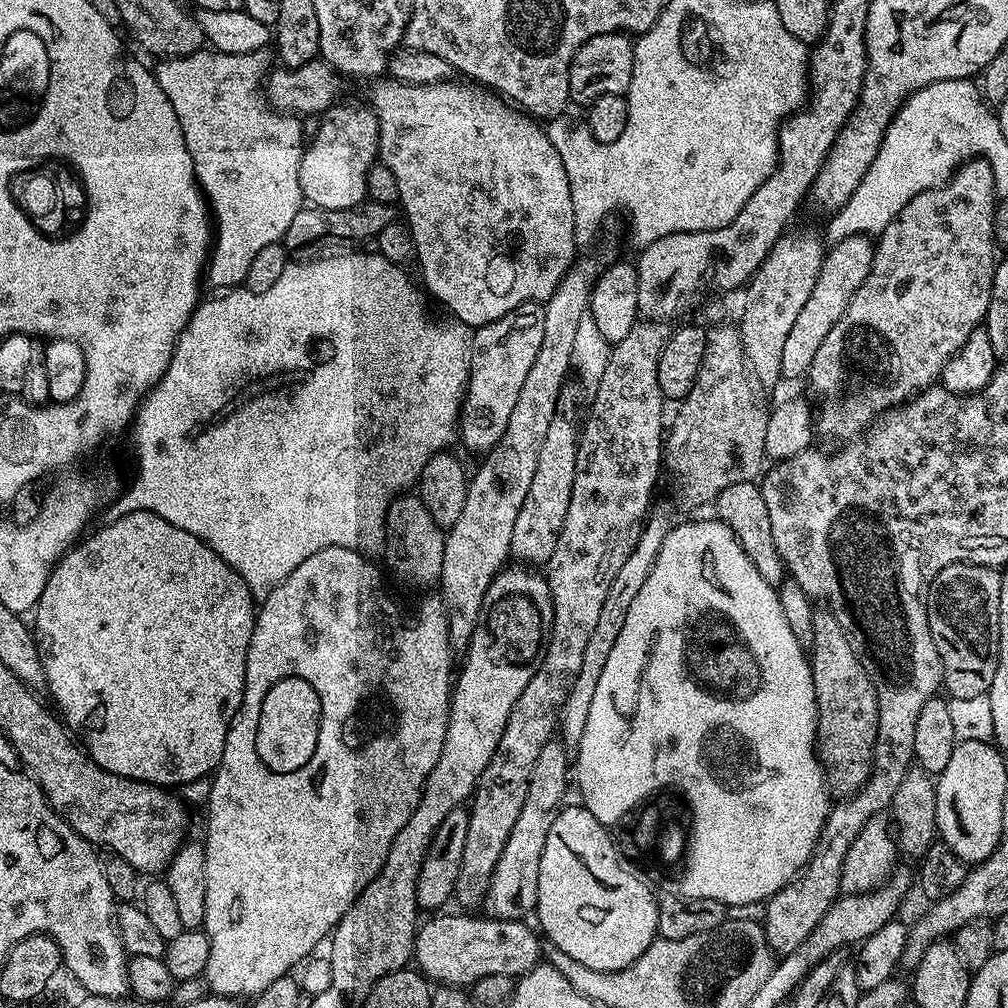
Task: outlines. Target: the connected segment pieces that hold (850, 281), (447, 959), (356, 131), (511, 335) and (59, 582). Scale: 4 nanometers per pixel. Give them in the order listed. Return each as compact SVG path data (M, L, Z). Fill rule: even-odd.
M863 234L848 236L825 251L818 282L814 282L814 290L810 290L810 298L806 298L806 306L802 306L798 318L794 321L794 330L790 330L786 347L782 350L780 375L785 381L796 380L799 376L801 379L807 373L814 362L814 354L818 354L818 346L822 346L822 338L830 334L834 322L838 322L846 306L850 306L850 298L854 298L858 286L866 282L872 269L873 251L873 241Z
M444 914L433 915L425 924L423 921L419 925L414 949L415 967L429 981L437 980L437 985L471 986L486 974L506 974L519 978L541 963L541 937L535 931L532 933L524 920L494 920L483 915L472 916L476 914L440 915Z
M343 102L323 113L321 129L312 140L307 141L304 153L298 166L298 182L302 186L302 194L305 201L313 208L325 208L326 210L346 210L357 208L365 203L368 191L366 190L366 174L377 163L380 150L380 123L377 122L371 107L351 108Z
M523 304L510 314L498 318L494 322L484 324L475 329L470 336L468 354L468 386L460 406L458 421L458 440L472 452L486 454L496 445L498 438L506 434L506 421L514 411L514 402L518 402L518 393L522 390L522 381L530 374L530 366L534 366L534 358L538 355L538 346L542 346L542 322L544 321L544 304Z
M126 512L115 518L117 520L98 529L93 536L85 535L79 543L65 552L64 557L52 567L46 590L42 590L40 600L36 603L34 635L38 641L42 666L45 668L47 691L52 692L56 699L55 707L63 723L75 733L79 743L98 767L124 776L127 780L144 780L157 786L192 784L204 775L207 777L215 773L226 746L228 728L236 719L236 713L240 711L240 704L244 701L246 654L257 614L254 597L248 591L244 579L221 556L214 554L210 546L203 544L194 534L166 522L166 518L156 512Z

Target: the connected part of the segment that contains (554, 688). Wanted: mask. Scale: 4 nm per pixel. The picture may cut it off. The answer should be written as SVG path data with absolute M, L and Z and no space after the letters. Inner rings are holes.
M641 319L637 322L630 334L622 338L622 342L611 345L606 374L602 374L591 393L592 413L585 418L584 424L582 420L582 427L578 432L576 473L574 490L570 494L570 510L566 510L566 522L562 522L558 546L554 546L554 554L546 565L546 579L552 595L552 637L542 658L542 666L534 674L534 678L526 682L526 690L518 694L518 702L514 702L514 710L510 710L510 718L506 718L506 730L494 750L494 758L490 758L490 766L482 770L475 793L471 797L466 847L462 849L462 866L458 866L458 882L454 893L455 903L464 907L461 909L472 910L475 909L472 908L475 904L476 907L483 905L494 866L498 866L498 858L502 858L506 838L510 838L510 830L514 830L514 822L518 822L518 814L522 814L522 802L526 802L526 790L530 786L530 774L534 774L538 754L542 754L542 746L553 739L558 728L560 707L570 694L570 686L574 686L578 679L578 670L582 666L590 634L598 622L602 605L606 602L606 594L610 594L614 574L618 574L622 562L630 558L630 550L634 550L640 529L644 527L649 515L648 503L652 500L656 479L662 473L662 445L666 435L666 401L658 386L658 358L670 335L668 326L667 323L654 320Z

